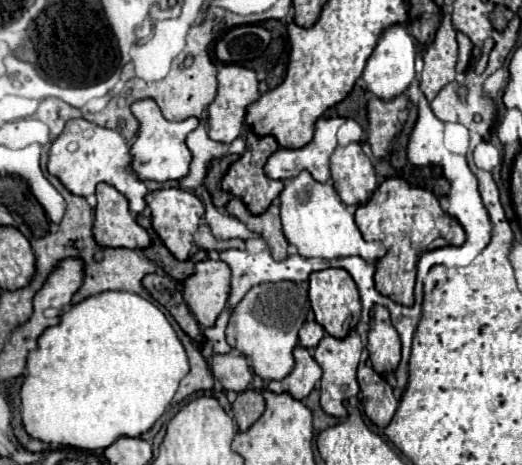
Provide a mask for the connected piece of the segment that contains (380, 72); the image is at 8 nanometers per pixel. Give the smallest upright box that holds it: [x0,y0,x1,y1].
[363,25,417,101]

